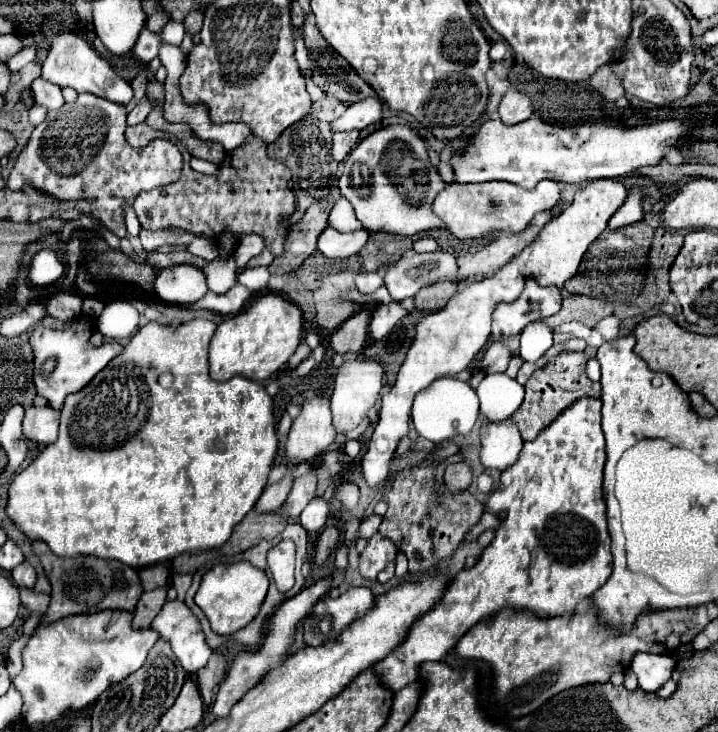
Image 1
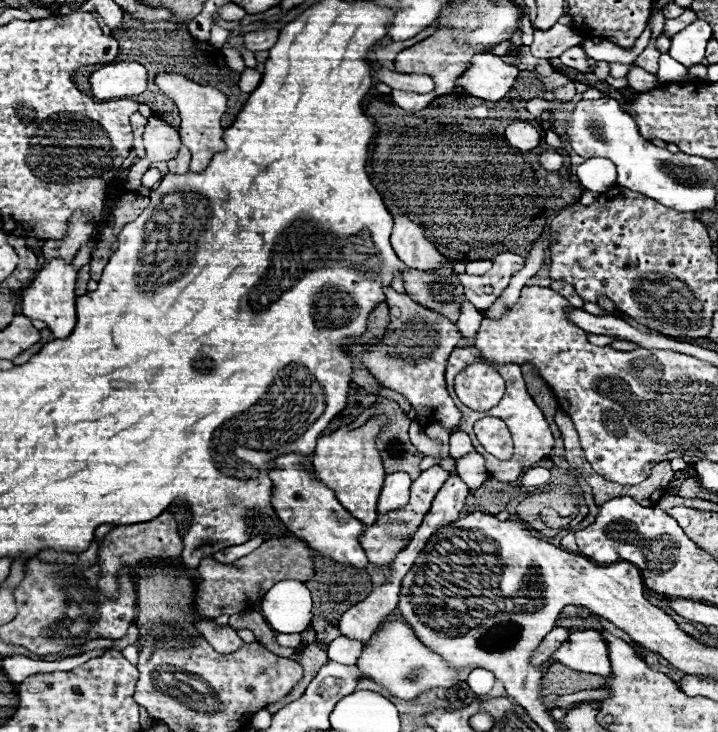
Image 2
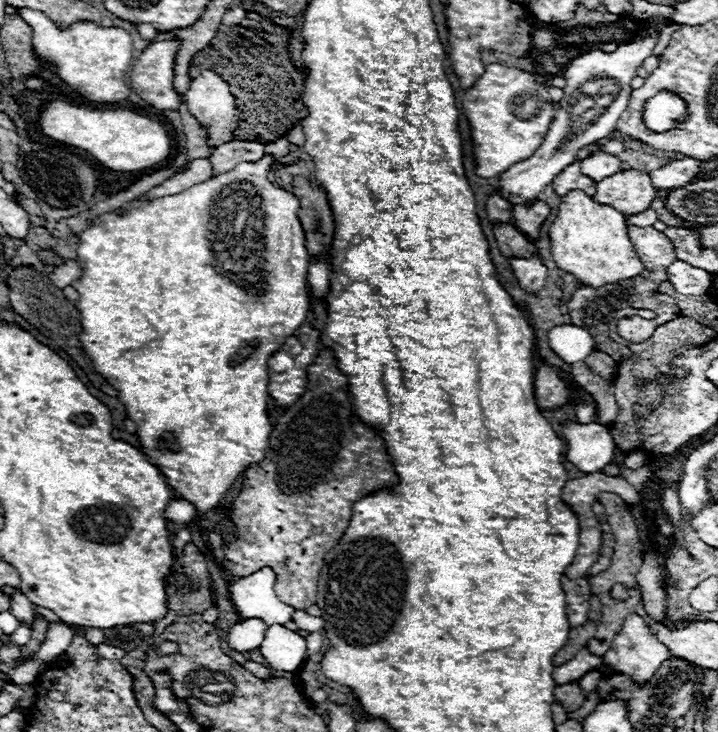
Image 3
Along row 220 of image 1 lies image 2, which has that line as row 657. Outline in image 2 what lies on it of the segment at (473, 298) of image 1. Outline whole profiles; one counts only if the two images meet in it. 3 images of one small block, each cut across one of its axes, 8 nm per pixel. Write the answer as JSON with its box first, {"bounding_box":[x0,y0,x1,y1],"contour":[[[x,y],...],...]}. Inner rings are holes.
{"bounding_box":[550,630,610,676],"contour":[[[598,630],[572,632],[568,640],[550,656],[552,662],[560,662],[576,672],[610,676],[608,646]]]}

